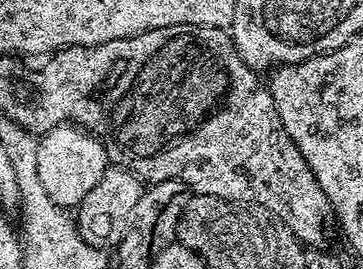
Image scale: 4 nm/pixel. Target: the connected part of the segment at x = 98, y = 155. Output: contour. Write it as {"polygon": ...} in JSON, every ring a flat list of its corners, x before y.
{"polygon":[[59,125,53,131,40,136,39,149,39,182,47,197,55,201,55,205,66,209,75,209,99,185,103,173,107,169,105,150,94,135,73,125]]}

